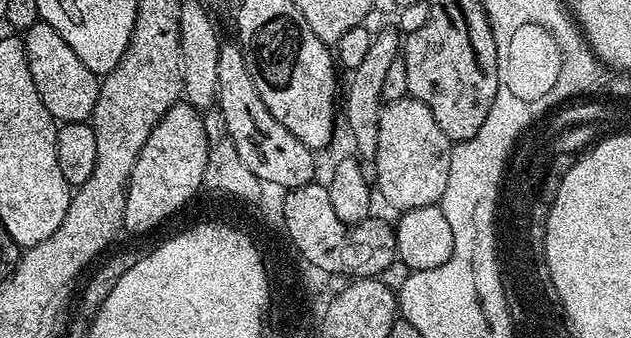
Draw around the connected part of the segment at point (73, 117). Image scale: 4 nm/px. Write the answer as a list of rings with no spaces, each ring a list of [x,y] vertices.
[[[42,21],[32,25],[22,36],[23,48],[29,61],[29,73],[33,73],[33,85],[37,85],[37,93],[41,93],[41,101],[45,101],[45,109],[60,124],[85,123],[90,120],[93,105],[97,105],[100,76],[94,75],[69,49],[65,37],[53,29],[53,25]]]

